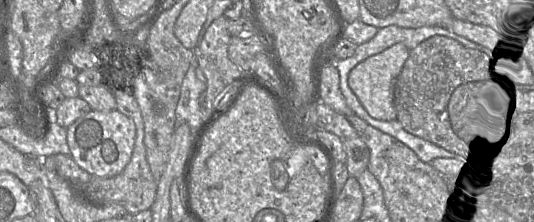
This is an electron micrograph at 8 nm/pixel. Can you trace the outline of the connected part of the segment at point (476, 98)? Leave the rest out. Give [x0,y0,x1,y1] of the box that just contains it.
[394,36,517,157]

